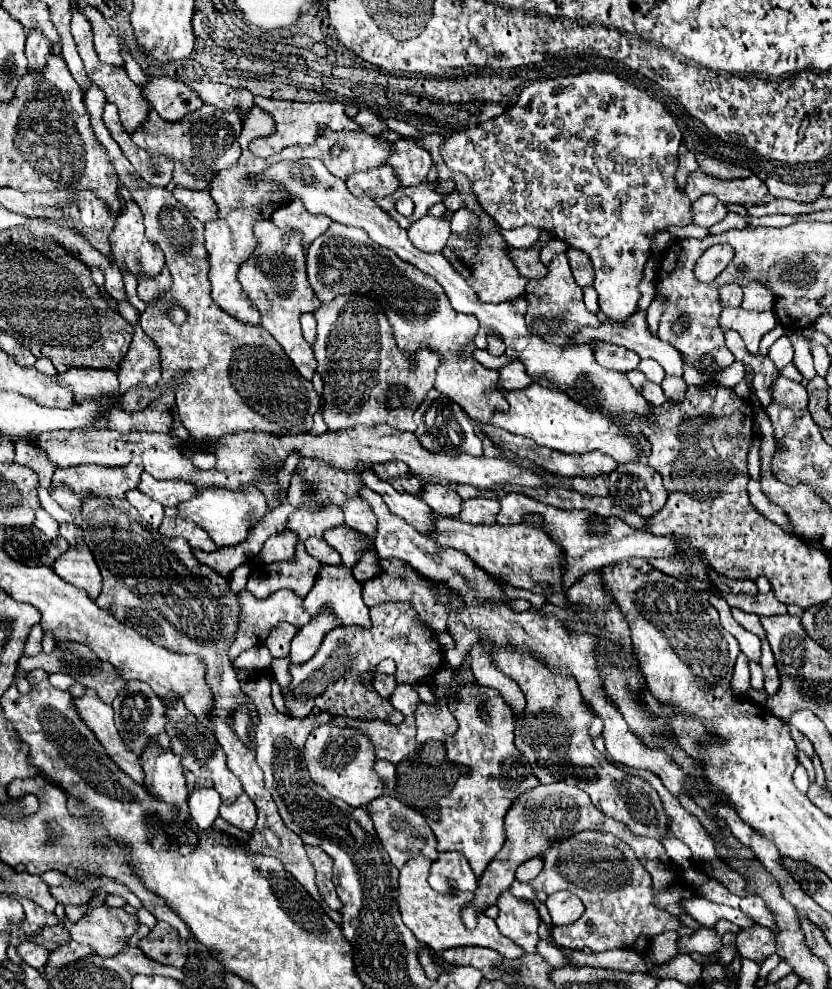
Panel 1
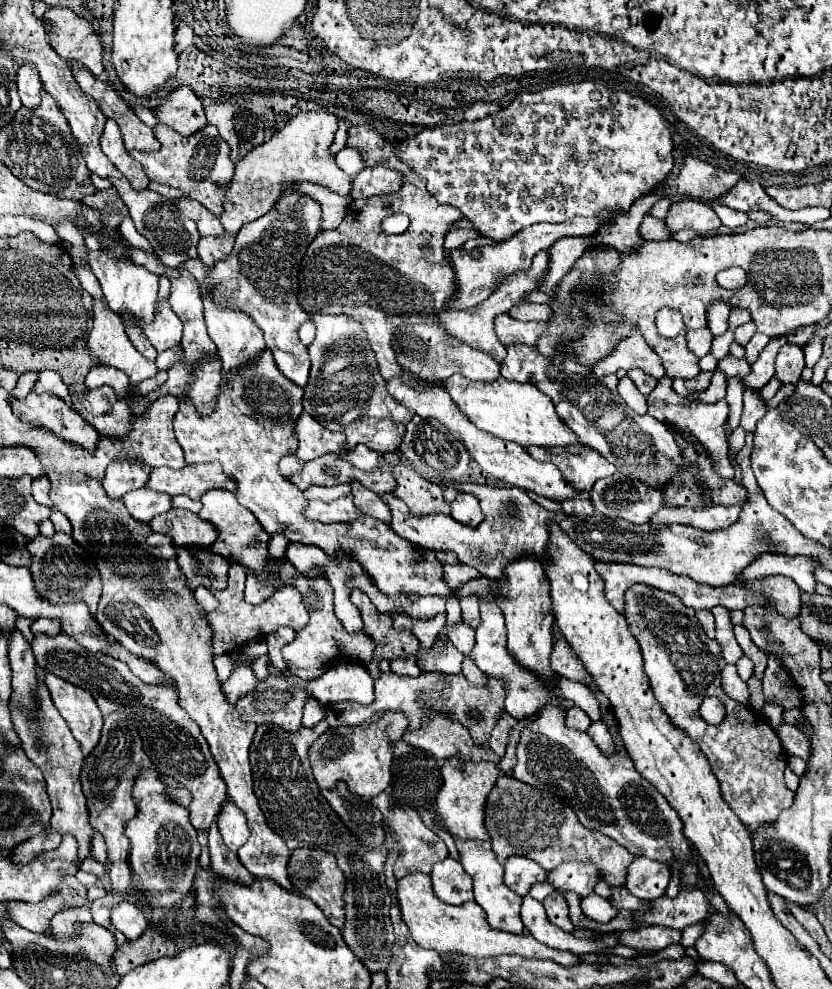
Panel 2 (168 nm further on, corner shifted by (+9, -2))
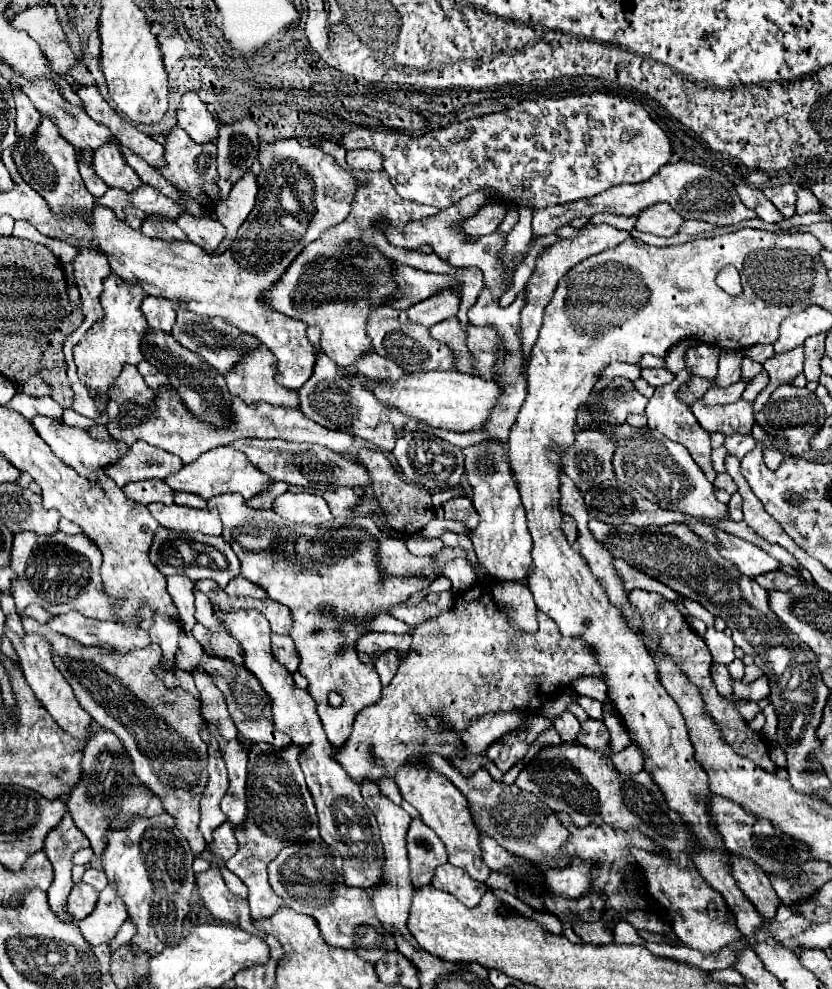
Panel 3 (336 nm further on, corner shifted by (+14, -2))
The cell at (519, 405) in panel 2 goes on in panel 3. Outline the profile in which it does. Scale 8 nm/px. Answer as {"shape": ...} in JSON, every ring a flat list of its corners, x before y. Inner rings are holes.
{"shape":[[434,370,434,372,412,372,394,382,392,386,372,382,362,378,364,386,370,388,378,400,388,406,402,410,408,416,414,416,428,426,446,428,454,432,480,432,486,426,486,420,494,412,504,388,496,380,484,380,480,376,464,374,458,370]]}

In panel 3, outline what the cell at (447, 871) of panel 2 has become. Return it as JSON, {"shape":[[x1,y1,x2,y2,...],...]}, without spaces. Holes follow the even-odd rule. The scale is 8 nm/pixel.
{"shape":[[442,864,440,868,436,868,436,874,432,878,432,886,452,894,468,908,478,906,480,898,486,892,484,884,474,882,462,868,454,868,452,864]]}

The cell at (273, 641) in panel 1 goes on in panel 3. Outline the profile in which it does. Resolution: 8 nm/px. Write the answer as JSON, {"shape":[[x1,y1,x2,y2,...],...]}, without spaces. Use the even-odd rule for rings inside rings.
{"shape":[[272,634,272,656,276,662,280,662,288,672,296,672,298,668,298,654,294,648,294,642,290,636,282,634]]}

